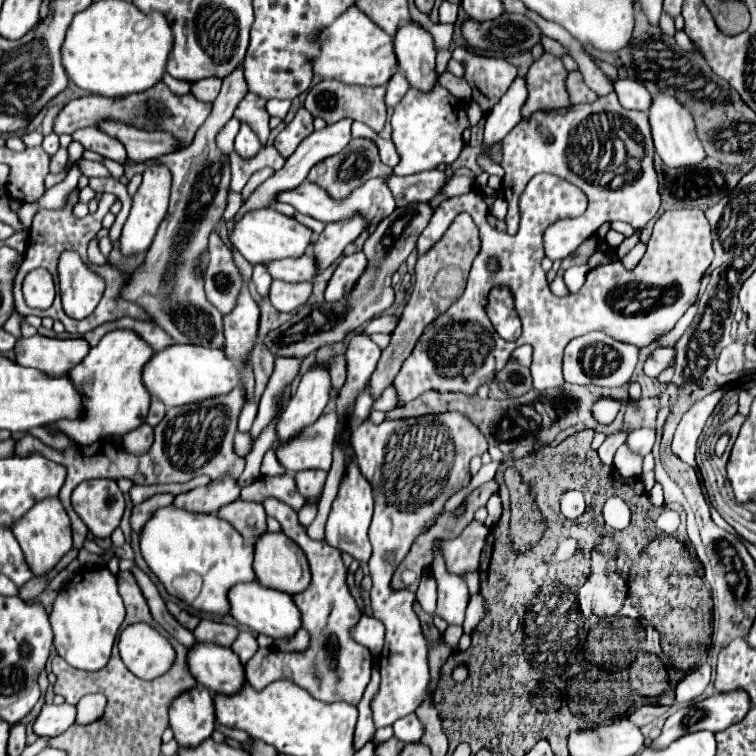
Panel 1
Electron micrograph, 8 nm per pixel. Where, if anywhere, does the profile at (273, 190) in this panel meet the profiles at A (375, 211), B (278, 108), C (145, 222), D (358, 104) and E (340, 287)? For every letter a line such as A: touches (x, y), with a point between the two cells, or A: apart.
A: touches (290, 189)
B: apart
C: apart
D: touches (340, 119)
E: apart

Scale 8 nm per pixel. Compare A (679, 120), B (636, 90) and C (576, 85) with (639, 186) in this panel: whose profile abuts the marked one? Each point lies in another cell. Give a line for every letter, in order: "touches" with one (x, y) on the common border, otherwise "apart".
A: touches (651, 132)
B: touches (626, 107)
C: touches (585, 102)

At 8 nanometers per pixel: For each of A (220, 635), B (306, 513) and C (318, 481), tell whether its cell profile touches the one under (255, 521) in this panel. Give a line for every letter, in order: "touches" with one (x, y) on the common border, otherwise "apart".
A: apart
B: apart
C: apart

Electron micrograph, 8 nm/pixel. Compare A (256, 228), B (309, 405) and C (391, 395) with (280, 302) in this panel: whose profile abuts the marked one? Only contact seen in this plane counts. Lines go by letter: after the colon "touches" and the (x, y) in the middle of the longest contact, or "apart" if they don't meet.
A: apart
B: apart
C: apart

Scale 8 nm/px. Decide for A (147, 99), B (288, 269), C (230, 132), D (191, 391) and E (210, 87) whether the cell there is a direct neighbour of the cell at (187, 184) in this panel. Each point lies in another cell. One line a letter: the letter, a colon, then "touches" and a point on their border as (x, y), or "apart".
A: touches (197, 130)
B: apart
C: touches (217, 134)
D: touches (199, 345)
E: touches (219, 91)

